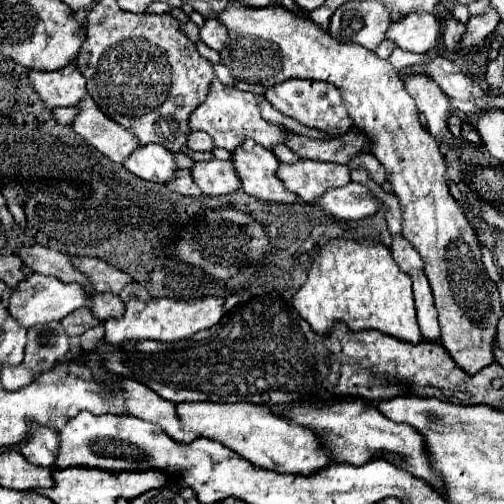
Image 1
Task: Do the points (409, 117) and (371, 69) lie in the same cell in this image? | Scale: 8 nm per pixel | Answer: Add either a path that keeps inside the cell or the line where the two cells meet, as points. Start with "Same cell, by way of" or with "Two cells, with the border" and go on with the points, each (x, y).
Same cell, by way of (389, 96)

